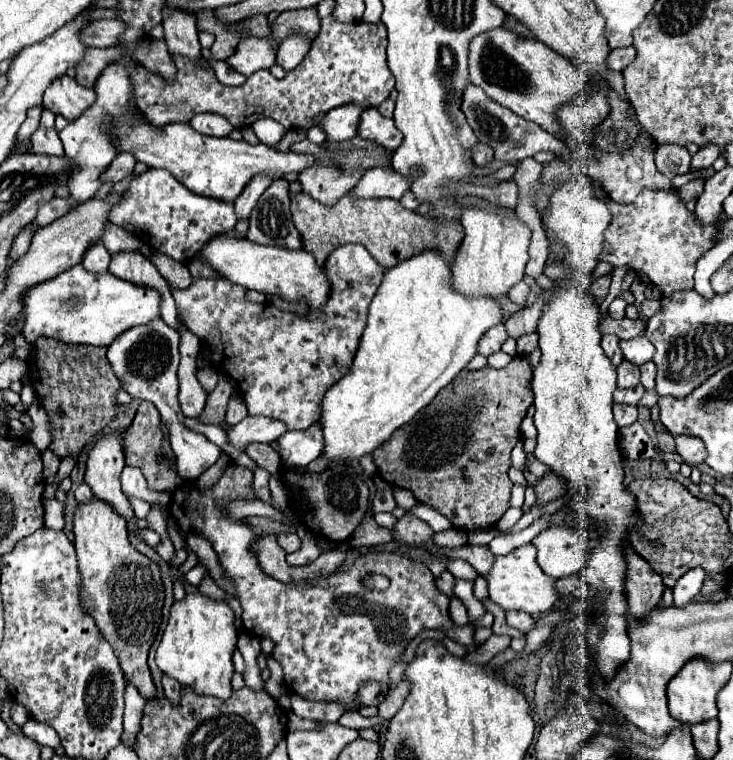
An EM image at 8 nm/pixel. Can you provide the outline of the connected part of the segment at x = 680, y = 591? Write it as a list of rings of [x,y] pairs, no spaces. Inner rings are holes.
[[[701,566],[685,572],[683,578],[677,580],[677,586],[673,590],[675,606],[685,606],[689,600],[693,600],[703,588],[703,582],[705,582],[705,570],[701,570]]]

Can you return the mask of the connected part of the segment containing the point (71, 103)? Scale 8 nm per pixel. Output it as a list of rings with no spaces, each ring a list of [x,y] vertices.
[[[67,74],[65,78],[57,78],[57,82],[51,82],[43,94],[43,106],[53,114],[65,116],[69,122],[81,116],[83,110],[89,108],[93,102],[95,90],[79,86]]]

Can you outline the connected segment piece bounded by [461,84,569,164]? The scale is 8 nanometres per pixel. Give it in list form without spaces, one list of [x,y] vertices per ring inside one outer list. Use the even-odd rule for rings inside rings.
[[[467,86],[465,94],[463,94],[463,106],[461,106],[463,114],[467,116],[467,122],[469,126],[473,128],[475,136],[485,142],[487,146],[493,148],[495,152],[495,160],[499,162],[505,162],[505,164],[519,164],[521,160],[529,158],[529,156],[535,156],[537,152],[541,150],[549,150],[557,156],[563,156],[567,158],[569,152],[567,152],[567,146],[553,134],[545,132],[541,126],[537,126],[535,122],[529,122],[521,116],[517,116],[515,112],[509,112],[507,108],[499,106],[497,102],[493,102],[479,86]]]

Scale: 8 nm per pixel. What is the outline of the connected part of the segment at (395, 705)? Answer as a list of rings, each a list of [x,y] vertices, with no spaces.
[[[403,678],[393,690],[389,690],[387,698],[379,704],[379,716],[385,720],[393,718],[393,714],[397,714],[397,710],[403,706],[407,694],[409,694],[409,682]]]

